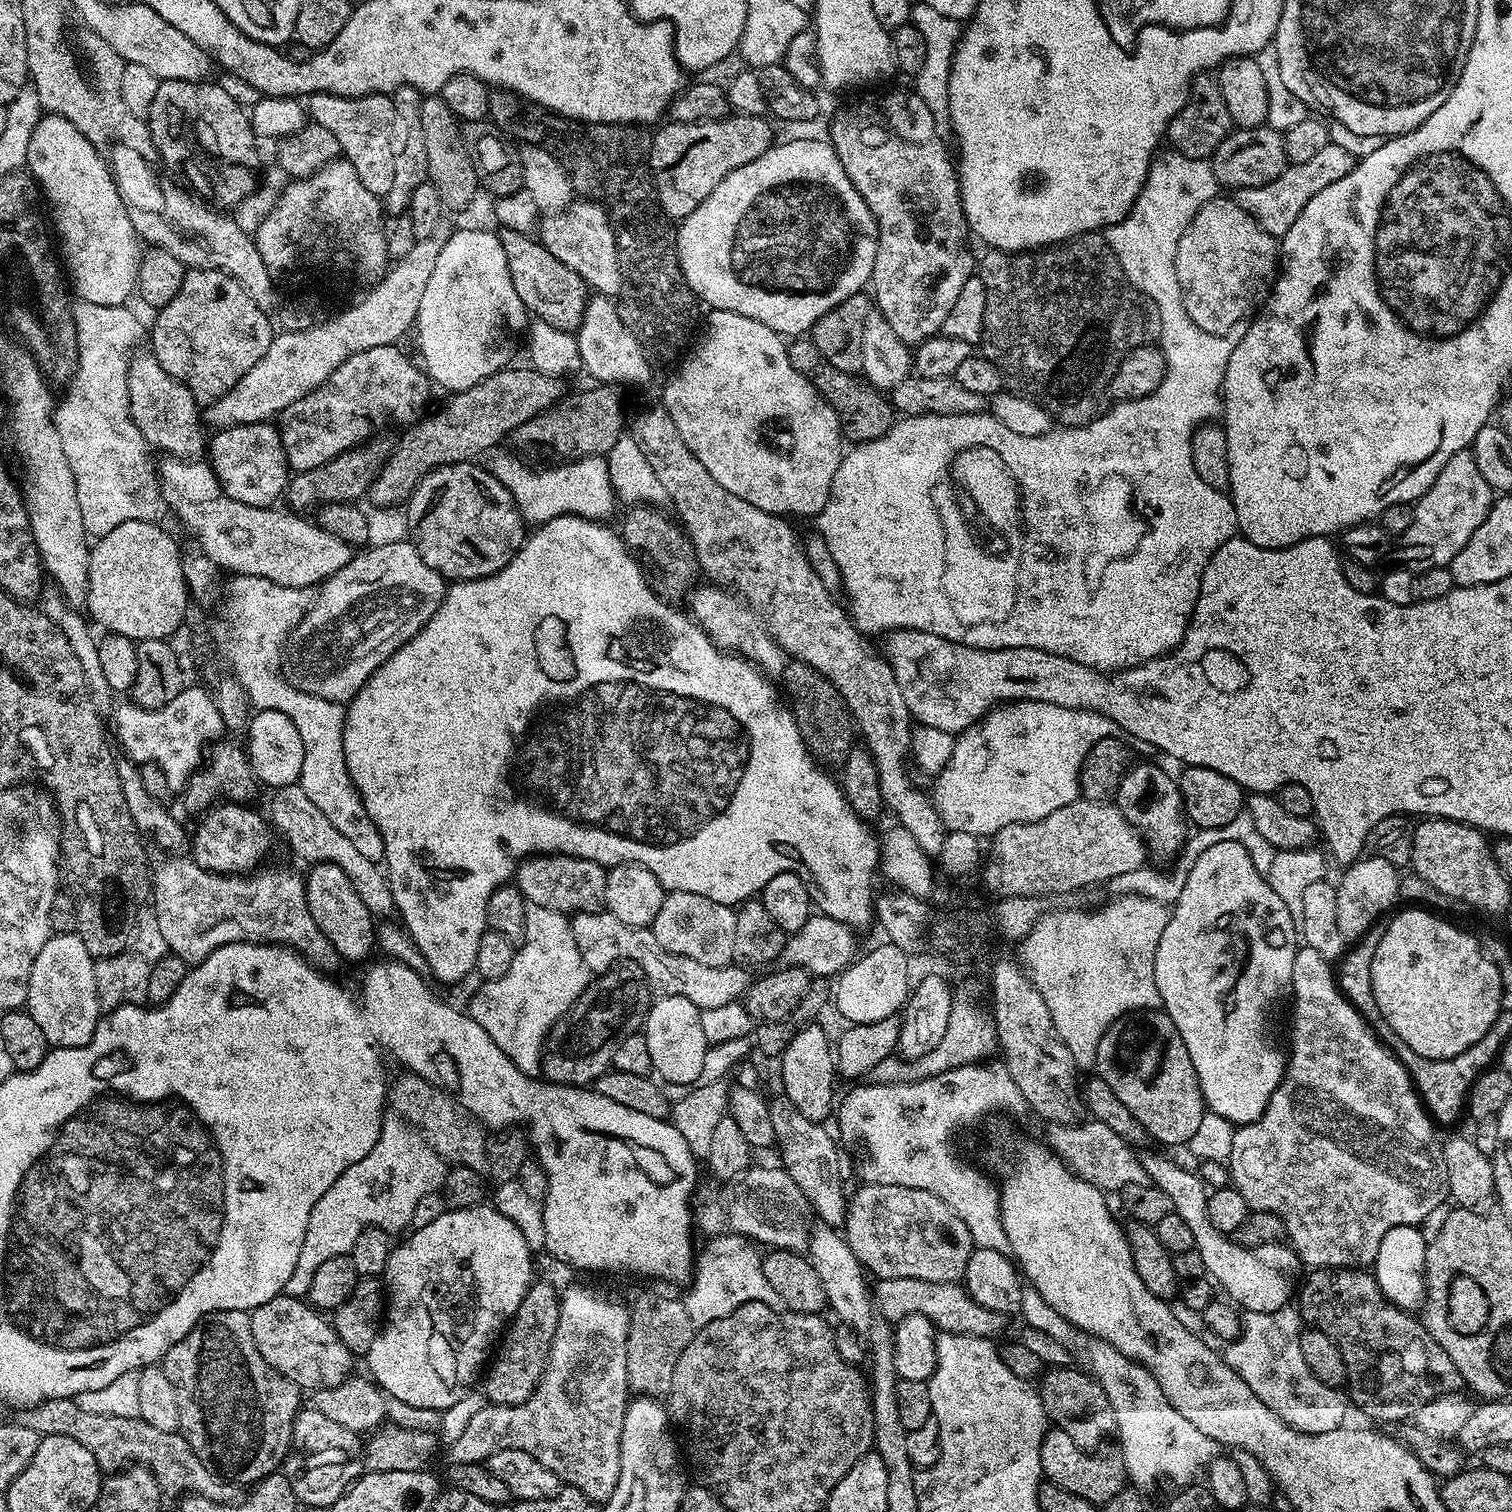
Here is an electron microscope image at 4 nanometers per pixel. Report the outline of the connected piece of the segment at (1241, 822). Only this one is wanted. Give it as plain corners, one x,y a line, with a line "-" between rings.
1247,812
1240,813
1233,821
1228,822
1222,828
1204,828
1197,829
1184,843
1179,856
1173,863
1173,870
1156,870
1151,866
1145,866
1138,870
1132,870
1127,874
1118,874
1114,878
1108,880
1106,890
1112,896
1142,896
1154,898
1156,901
1162,901
1167,904
1173,904
1177,898
1181,896
1182,889
1186,884
1186,878
1189,876
1190,870
1194,866
1194,862
1198,860
1199,854
1214,846
1216,842
1232,841
1238,842
1239,845
1245,846
1251,856
1251,861
1254,862
1255,869
1259,873
1267,874
1270,872
1271,863
1276,857
1277,851
1266,842
1266,838
1258,833
1253,826
1253,820

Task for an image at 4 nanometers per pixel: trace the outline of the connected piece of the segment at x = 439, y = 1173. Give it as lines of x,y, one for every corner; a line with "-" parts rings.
385,1115
374,1150
362,1162
354,1162
354,1166
347,1168
338,1182
314,1202
310,1222
306,1222
302,1251
298,1253
298,1266
294,1266
283,1295
307,1297
310,1282
314,1282
314,1270
326,1258
349,1255
362,1230
381,1228
390,1234
403,1233
409,1227
417,1203
426,1194
443,1189
447,1169
445,1160
424,1141
417,1128
398,1115

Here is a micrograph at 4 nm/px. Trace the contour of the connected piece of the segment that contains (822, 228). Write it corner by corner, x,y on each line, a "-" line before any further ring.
786,141
773,143
762,158
754,158
754,162
746,162
746,166
738,166
734,174
726,174
718,186
710,193
710,198
694,214
679,221
676,233
676,249
680,259
680,269
686,282
692,287
697,301
708,303
709,309
721,308
734,314
746,314
746,318
754,318
754,322
762,322
762,326
770,326
770,330
779,332
785,338
800,338
811,333
813,326
834,306
846,302
854,294
865,291
869,287
874,258
878,254
880,231
876,225
874,214
870,214
870,206
862,202
862,194
854,190
854,182
842,170
842,162
838,162
838,154
832,149
829,141

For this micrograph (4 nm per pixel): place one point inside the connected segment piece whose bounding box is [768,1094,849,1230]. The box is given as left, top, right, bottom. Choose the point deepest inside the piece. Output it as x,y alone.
807,1151

